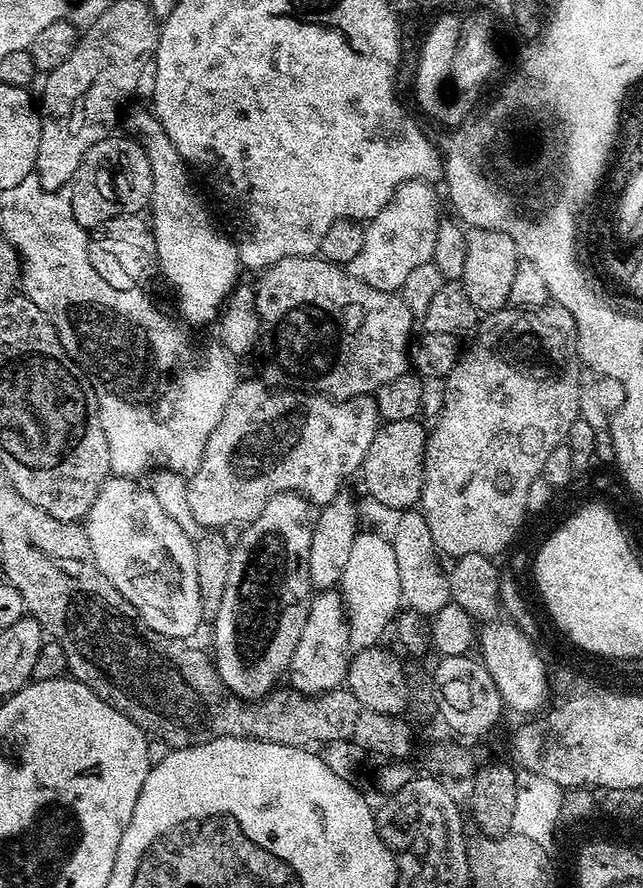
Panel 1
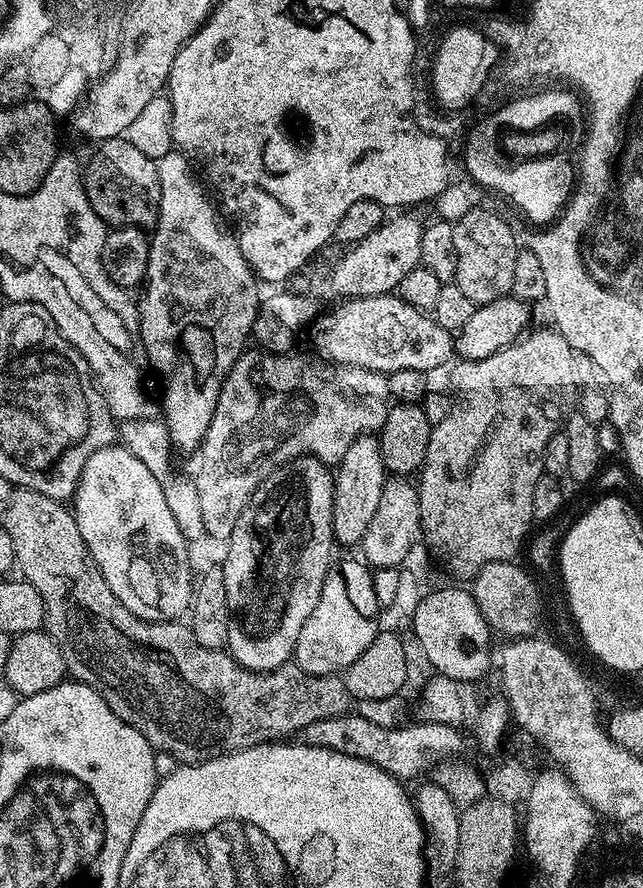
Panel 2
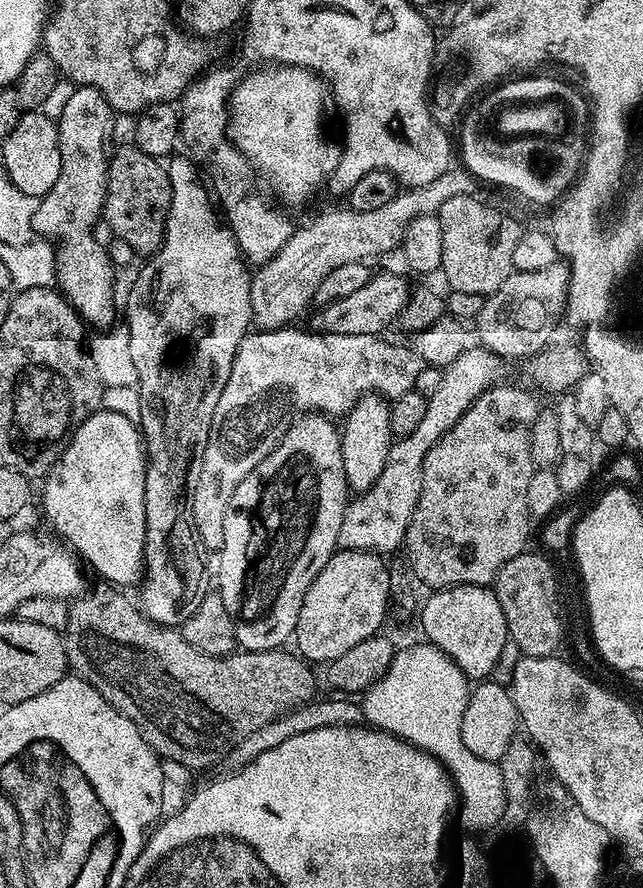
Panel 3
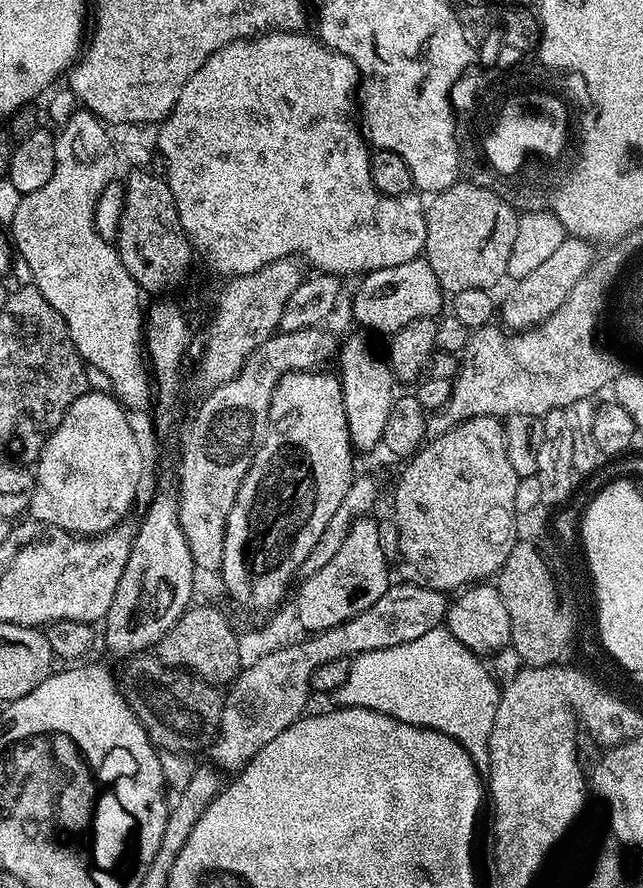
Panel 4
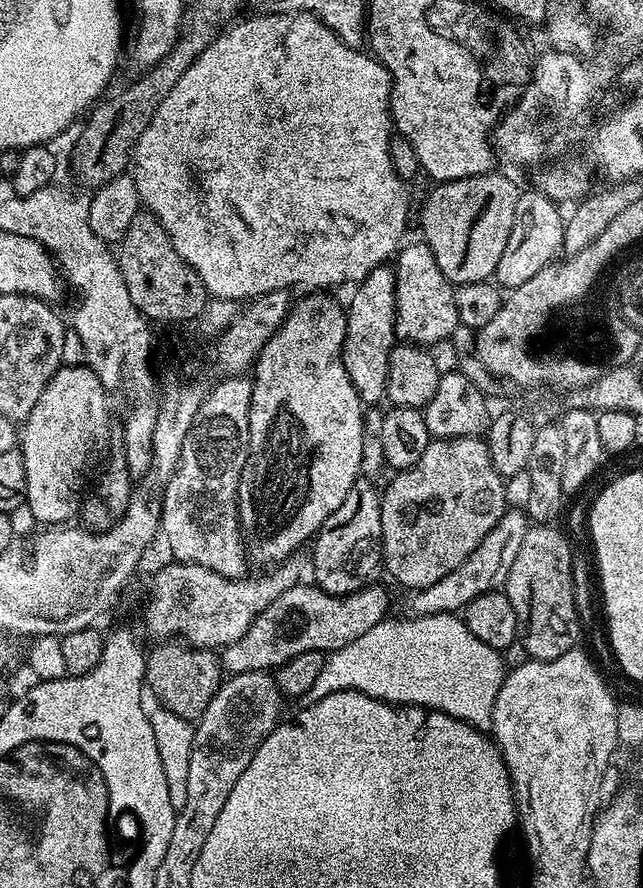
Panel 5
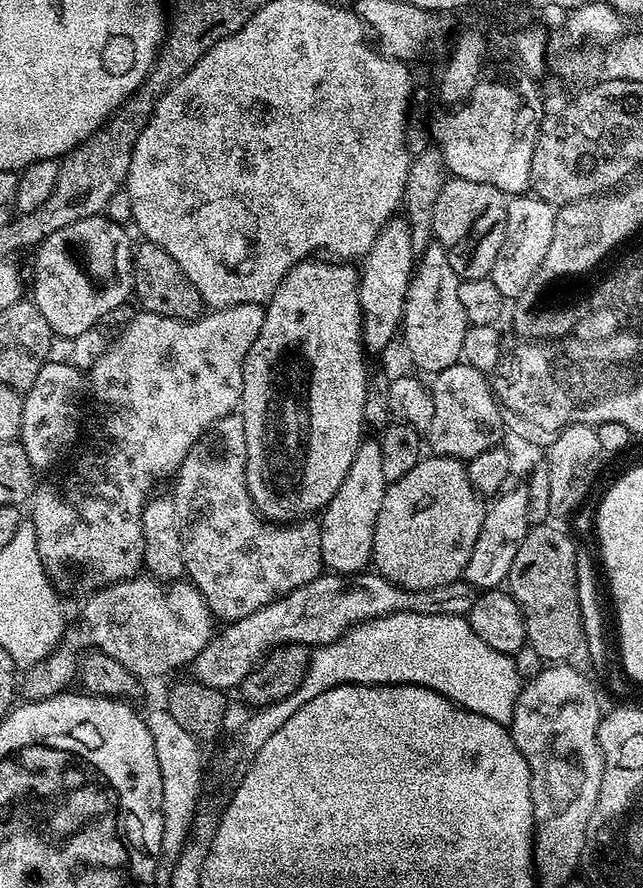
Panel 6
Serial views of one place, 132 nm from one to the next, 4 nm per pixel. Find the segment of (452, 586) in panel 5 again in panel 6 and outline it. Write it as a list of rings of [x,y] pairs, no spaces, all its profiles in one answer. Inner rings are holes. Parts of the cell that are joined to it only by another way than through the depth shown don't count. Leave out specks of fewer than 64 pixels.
[[[524,486],[511,488],[509,487],[503,494],[497,495],[487,505],[482,530],[478,534],[478,542],[474,542],[470,562],[466,562],[464,567],[463,579],[477,590],[496,590],[507,581],[510,570],[514,566],[514,558],[518,554],[518,546],[522,546],[529,530],[530,498],[528,489]]]

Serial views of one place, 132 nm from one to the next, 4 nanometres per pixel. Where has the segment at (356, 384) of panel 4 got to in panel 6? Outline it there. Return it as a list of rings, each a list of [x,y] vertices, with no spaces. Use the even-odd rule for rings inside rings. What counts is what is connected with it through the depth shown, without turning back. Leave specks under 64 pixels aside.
[[[393,218],[382,226],[374,246],[363,257],[360,274],[360,313],[364,315],[364,346],[369,353],[379,354],[398,335],[404,319],[404,300],[414,282],[412,255],[407,219]]]

